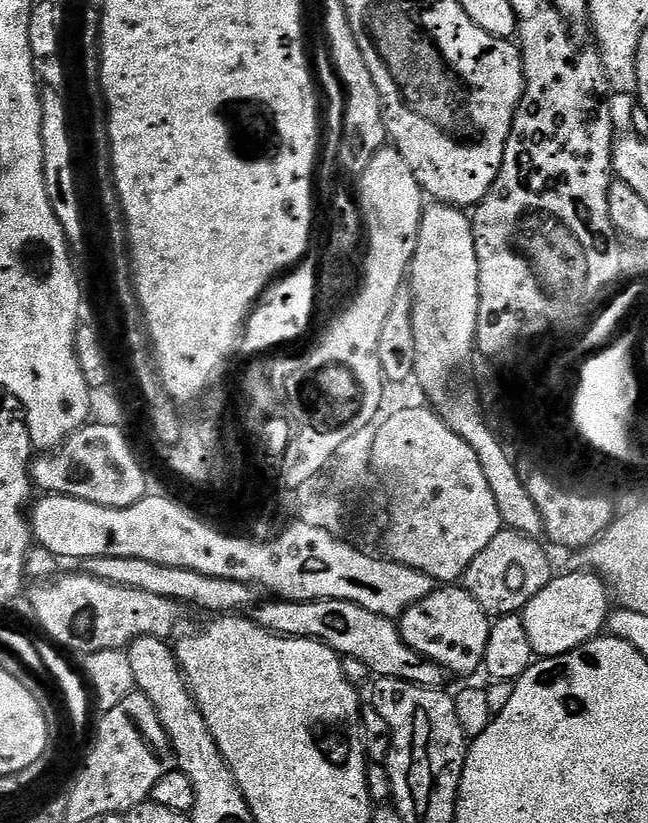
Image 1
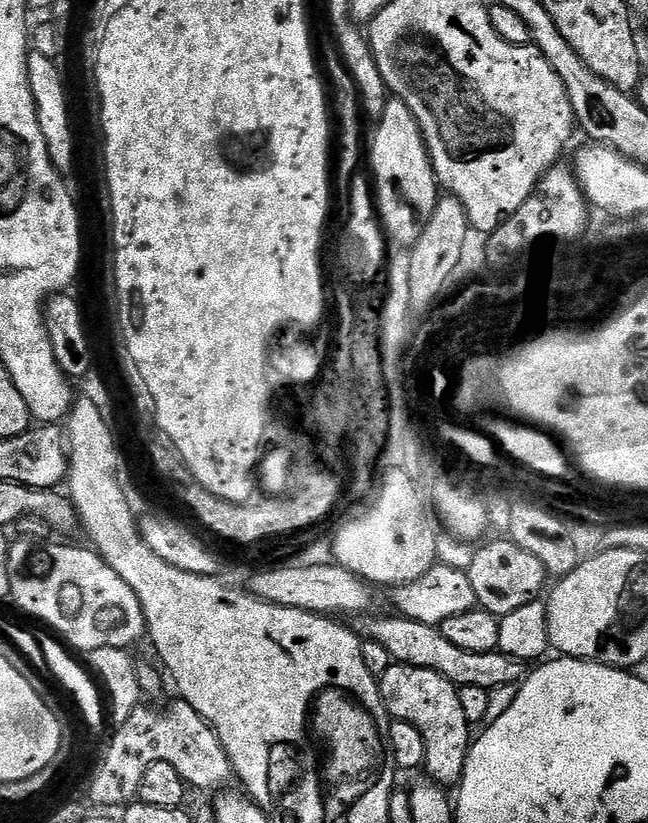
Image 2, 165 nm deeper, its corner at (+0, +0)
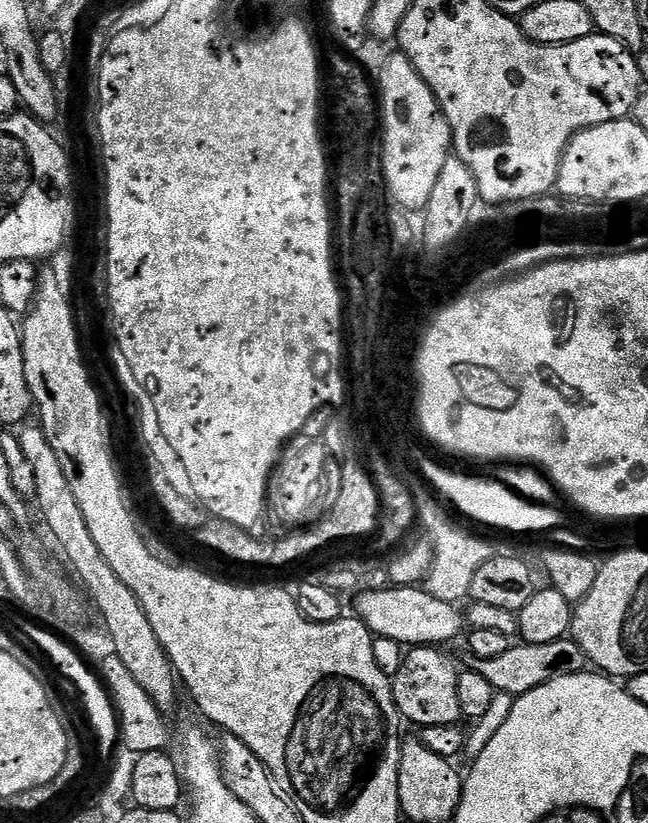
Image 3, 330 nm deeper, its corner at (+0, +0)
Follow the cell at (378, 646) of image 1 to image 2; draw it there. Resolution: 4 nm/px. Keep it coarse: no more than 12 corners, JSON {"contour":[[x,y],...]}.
{"contour":[[399,614],[351,617],[397,664],[457,689],[519,685],[521,661],[454,646],[434,624]]}

